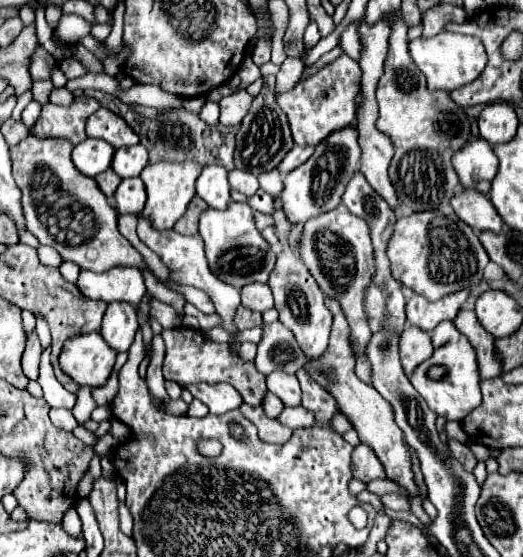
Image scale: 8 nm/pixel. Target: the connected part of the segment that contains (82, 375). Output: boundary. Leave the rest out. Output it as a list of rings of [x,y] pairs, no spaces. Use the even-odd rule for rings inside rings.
[[[101,333],[75,335],[65,341],[59,363],[61,369],[79,385],[99,387],[103,385],[115,365],[115,349],[111,349]]]

